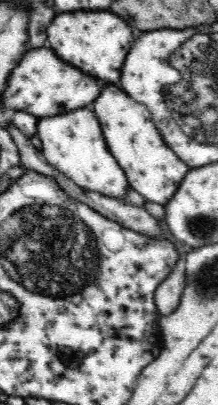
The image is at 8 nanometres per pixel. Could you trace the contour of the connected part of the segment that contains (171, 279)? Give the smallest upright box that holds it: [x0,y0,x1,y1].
[155,262,186,316]

